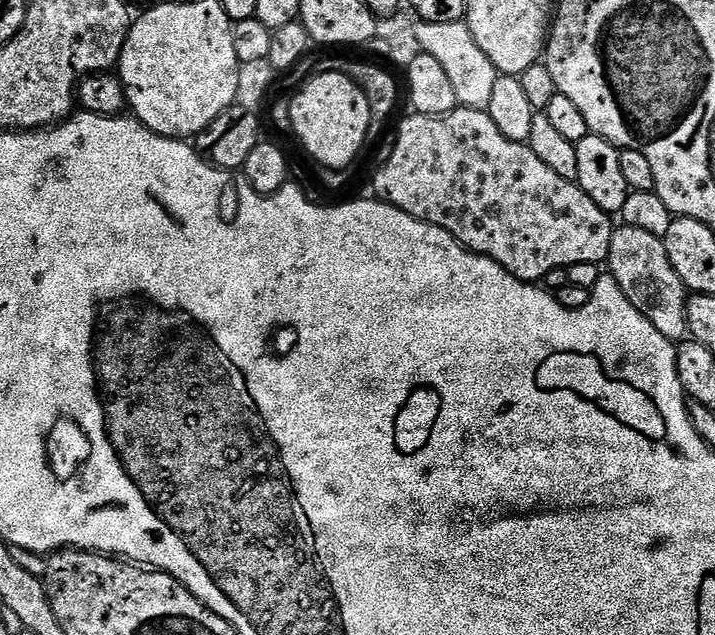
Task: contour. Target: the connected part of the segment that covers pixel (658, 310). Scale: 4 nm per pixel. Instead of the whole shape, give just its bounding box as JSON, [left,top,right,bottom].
[606,227,689,342]

